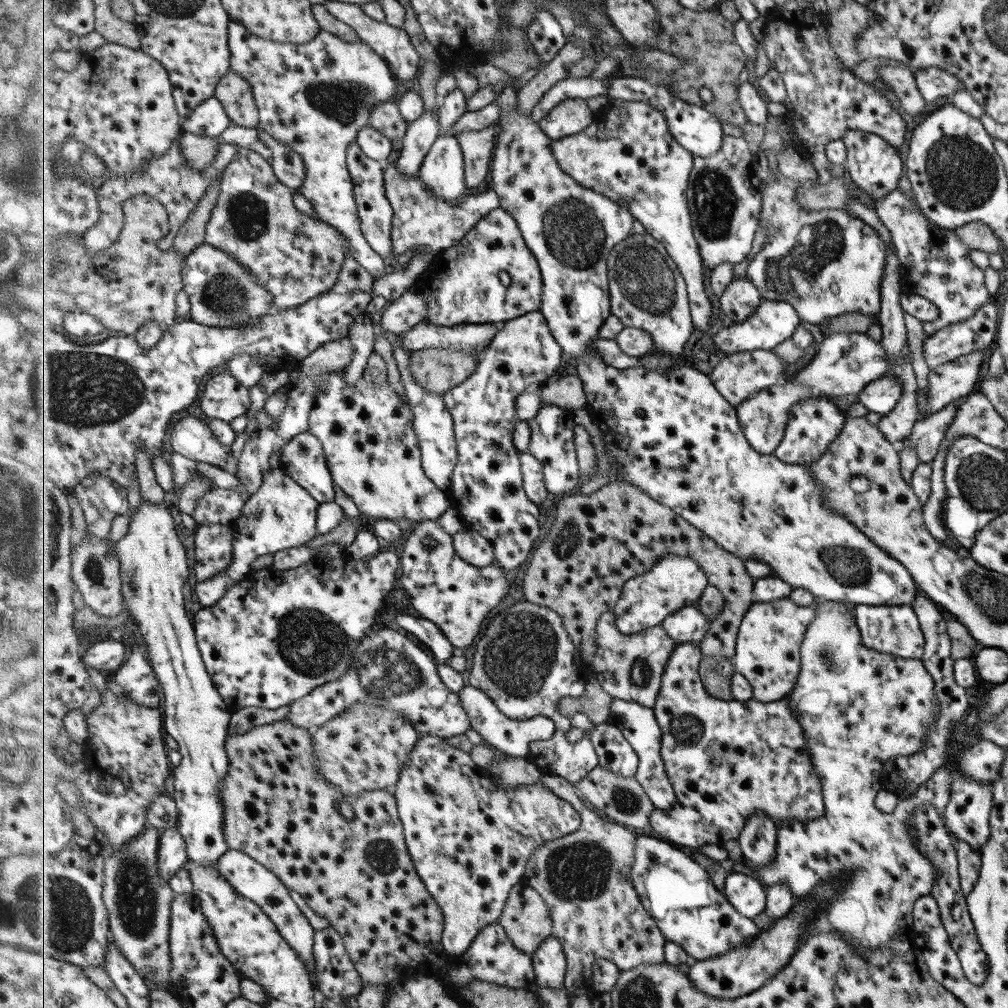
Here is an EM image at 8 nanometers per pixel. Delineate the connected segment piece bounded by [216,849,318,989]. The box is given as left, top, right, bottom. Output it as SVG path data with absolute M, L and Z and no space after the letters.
M229 850L225 856L217 862L216 868L220 874L237 889L239 894L245 895L249 900L255 902L277 925L285 940L297 951L305 967L311 973L311 981L314 988L318 988L317 961L316 961L316 930L309 922L305 913L293 901L292 891L284 882L273 874L271 870L257 862L257 859L244 854L243 851Z

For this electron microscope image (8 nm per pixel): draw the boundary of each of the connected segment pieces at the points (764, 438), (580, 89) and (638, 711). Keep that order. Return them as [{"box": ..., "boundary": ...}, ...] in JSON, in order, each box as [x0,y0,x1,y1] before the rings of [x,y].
[{"box":[737,378,858,455],"boundary":[[[789,378],[787,384],[774,385],[769,391],[757,393],[757,395],[747,399],[742,406],[737,406],[740,426],[743,428],[750,445],[763,455],[775,453],[785,436],[785,432],[787,432],[791,408],[797,402],[805,400],[805,398],[821,398],[821,400],[831,401],[843,413],[849,404],[853,405],[855,402],[858,402],[857,395],[847,395],[847,397],[841,397],[841,399],[839,397],[831,397],[831,395],[829,397],[825,397],[825,395],[815,396],[809,387],[795,385],[791,378]]]},{"box":[529,76,610,122],"boundary":[[[591,76],[563,79],[545,93],[541,102],[535,106],[529,117],[531,120],[539,122],[558,104],[571,97],[588,99],[601,95],[608,96],[609,81],[610,77],[604,80],[595,80]]]},{"box":[610,698,677,810],"boundary":[[[618,698],[612,700],[610,707],[612,712],[610,721],[619,726],[625,738],[628,738],[640,756],[640,765],[636,774],[637,780],[644,786],[657,810],[671,810],[676,805],[677,795],[661,754],[662,728],[658,723],[654,708],[643,706],[637,701],[629,702]]]}]

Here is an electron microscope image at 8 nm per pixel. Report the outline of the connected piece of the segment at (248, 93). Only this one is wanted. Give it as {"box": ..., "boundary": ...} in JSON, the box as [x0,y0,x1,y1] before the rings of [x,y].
{"box":[216,70,260,128],"boundary":[[[232,70],[220,81],[216,97],[223,103],[233,124],[247,128],[260,126],[260,114],[250,82]]]}

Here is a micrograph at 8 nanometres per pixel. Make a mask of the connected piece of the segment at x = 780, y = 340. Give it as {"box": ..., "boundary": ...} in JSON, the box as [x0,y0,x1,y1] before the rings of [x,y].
{"box":[710,299,801,356],"boundary":[[[764,299],[753,316],[718,331],[711,338],[710,345],[714,345],[720,353],[725,353],[726,356],[749,353],[754,350],[771,350],[775,346],[784,346],[785,340],[791,339],[796,333],[801,320],[800,314],[792,303]]]}

